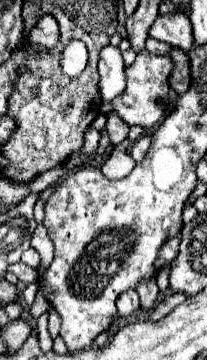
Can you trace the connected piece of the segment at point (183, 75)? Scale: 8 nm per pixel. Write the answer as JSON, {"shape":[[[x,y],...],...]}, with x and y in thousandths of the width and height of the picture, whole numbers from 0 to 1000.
{"shape":[[[836,133],[826,150],[816,150],[836,167],[845,167],[845,189],[826,200],[826,244],[874,261],[874,256],[903,256],[913,244],[913,228],[923,228],[923,172],[903,167],[903,144],[865,139],[865,133]]]}

